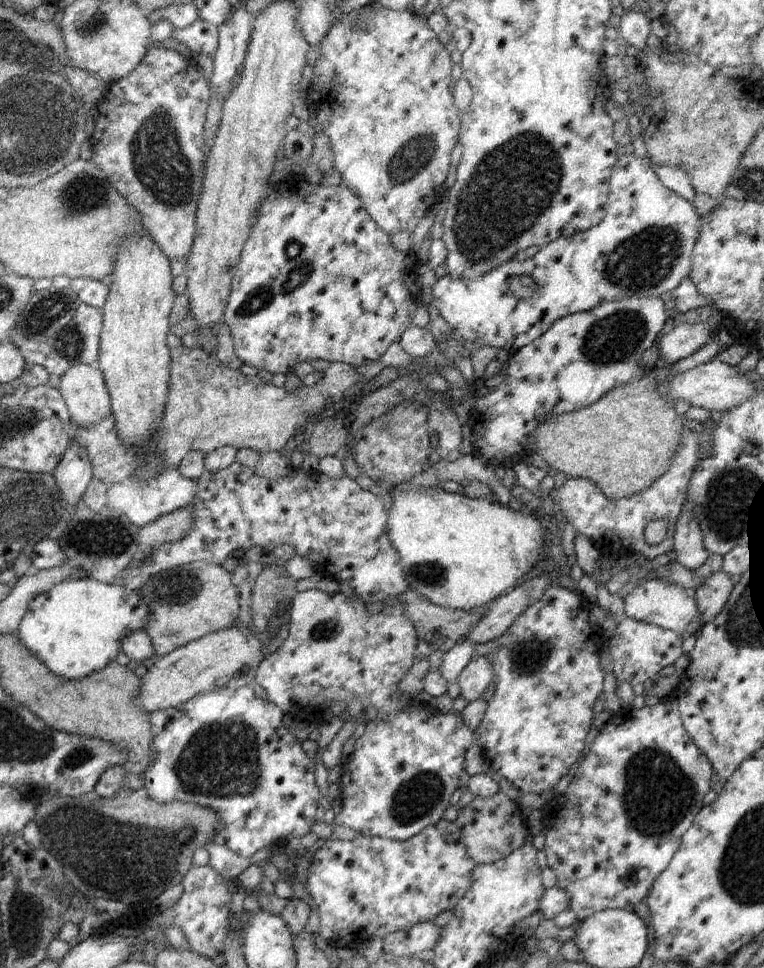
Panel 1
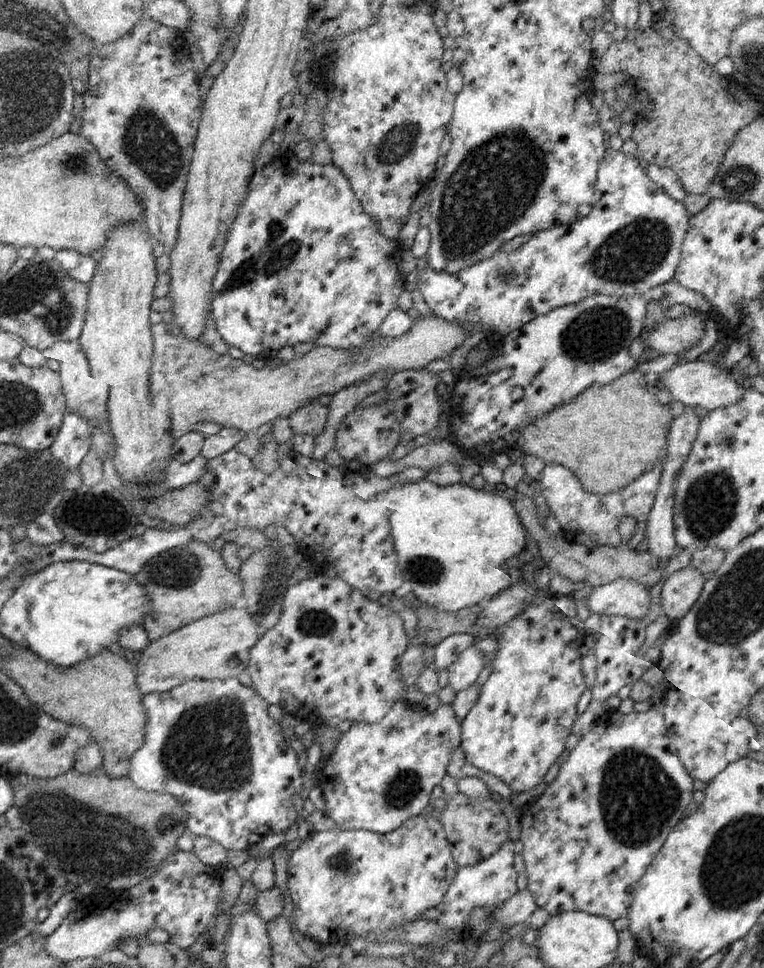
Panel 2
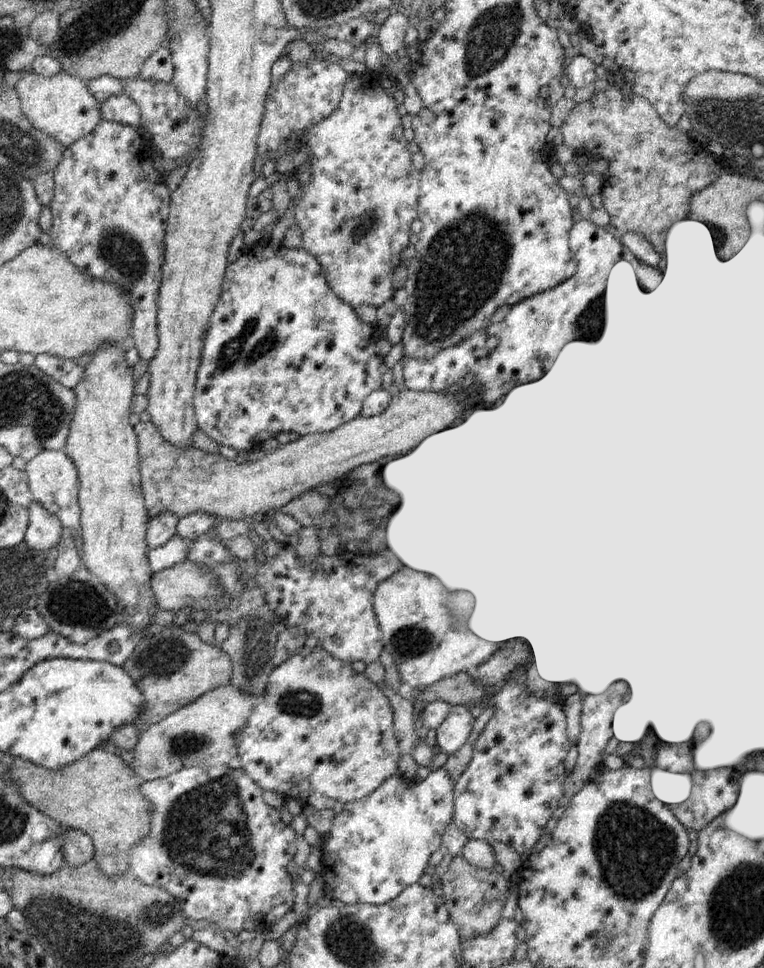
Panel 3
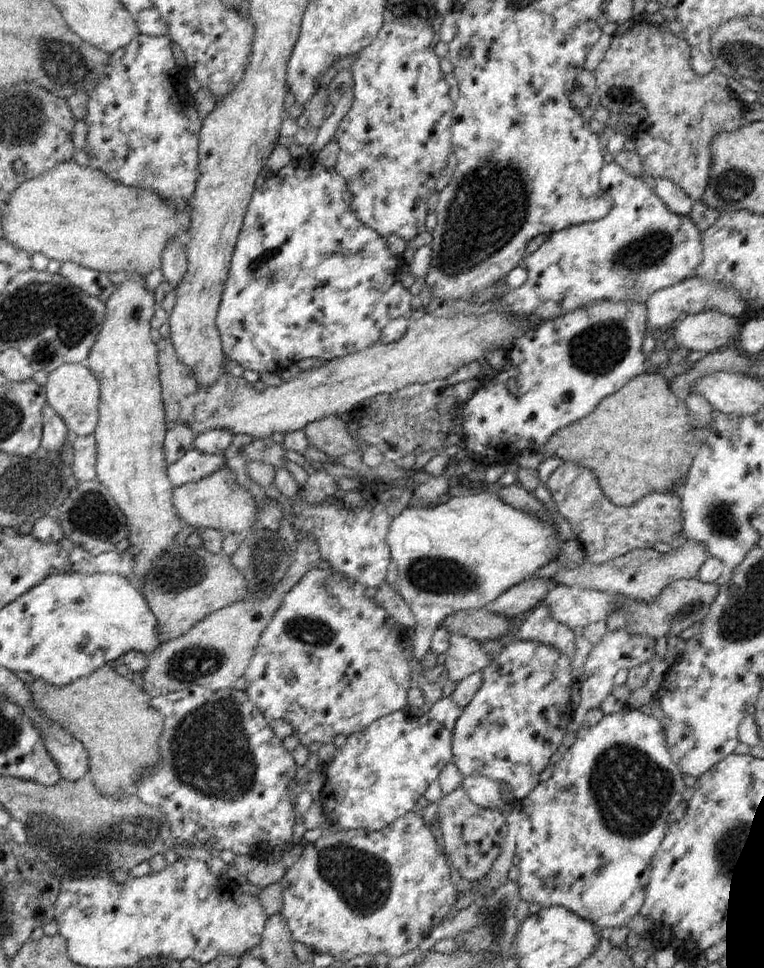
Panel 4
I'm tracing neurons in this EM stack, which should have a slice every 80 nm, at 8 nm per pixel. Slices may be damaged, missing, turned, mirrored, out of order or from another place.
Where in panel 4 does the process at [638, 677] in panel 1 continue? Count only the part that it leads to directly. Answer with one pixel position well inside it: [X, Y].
[618, 650]

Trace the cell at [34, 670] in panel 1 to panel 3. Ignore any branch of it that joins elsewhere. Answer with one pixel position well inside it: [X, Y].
[100, 795]

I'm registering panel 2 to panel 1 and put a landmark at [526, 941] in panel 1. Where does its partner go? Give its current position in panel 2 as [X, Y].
[502, 940]

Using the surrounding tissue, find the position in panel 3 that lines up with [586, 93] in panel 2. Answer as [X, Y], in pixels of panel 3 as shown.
[550, 161]

